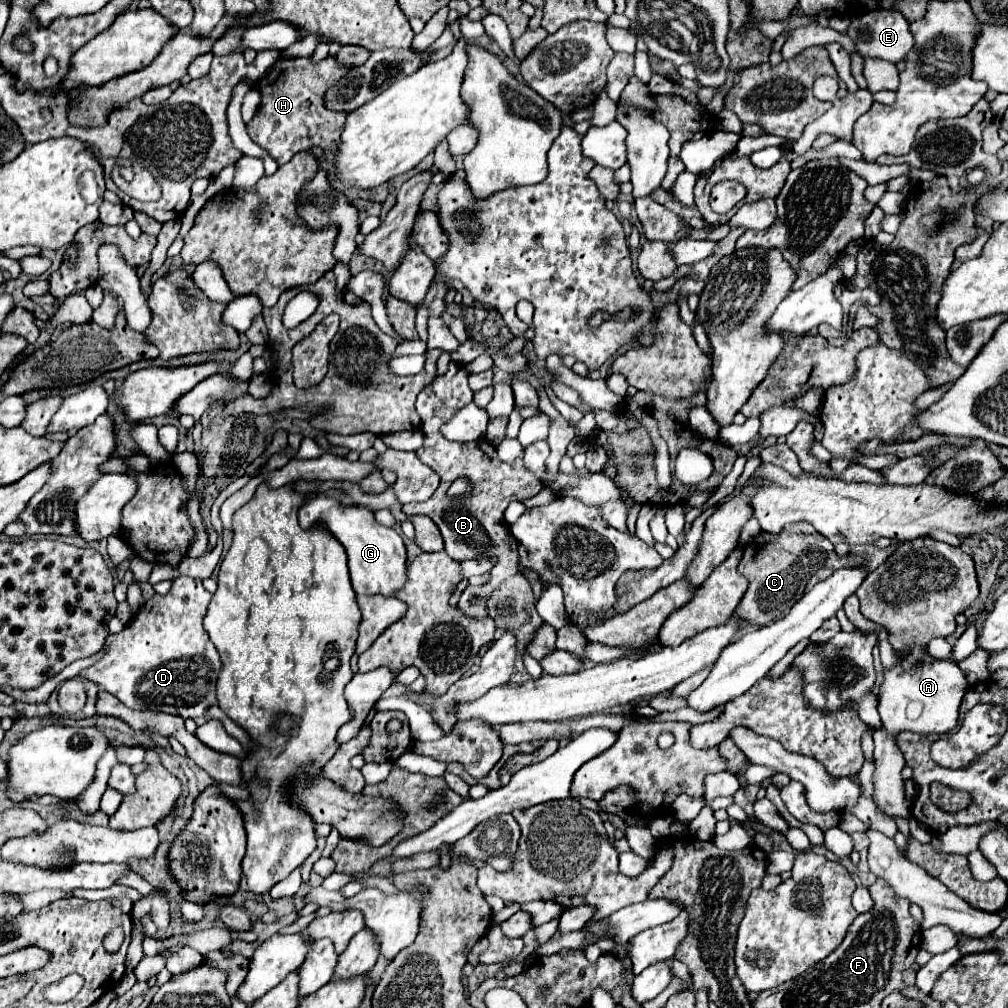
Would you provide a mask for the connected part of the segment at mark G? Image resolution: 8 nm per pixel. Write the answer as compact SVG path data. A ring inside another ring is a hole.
M312 494L308 502L300 508L300 526L310 528L322 522L346 548L350 580L356 596L382 594L394 596L406 584L406 546L398 532L386 528L374 520L370 508L364 506L338 506L336 500Z

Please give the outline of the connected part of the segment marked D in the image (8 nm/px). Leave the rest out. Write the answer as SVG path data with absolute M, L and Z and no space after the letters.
M188 576L176 578L172 590L166 596L154 594L150 600L142 604L140 612L126 624L122 632L108 636L110 648L106 656L94 666L82 670L80 676L96 684L102 684L102 690L108 690L130 708L156 710L156 712L176 714L182 718L198 718L206 714L208 708L216 704L216 682L222 670L220 654L218 650L214 650L214 644L210 642L206 630L202 628L202 620L206 616L210 598L212 594L204 590L200 580Z

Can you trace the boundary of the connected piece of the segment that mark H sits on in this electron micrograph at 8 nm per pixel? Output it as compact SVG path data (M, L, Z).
M328 56L320 62L312 62L312 58L280 58L268 72L266 76L260 78L258 82L258 92L260 92L260 106L256 110L256 116L252 118L252 122L246 124L250 138L262 146L264 150L270 152L270 156L278 162L278 164L286 164L288 160L292 160L292 156L300 150L312 148L312 146L320 146L322 150L338 150L338 142L340 142L340 134L344 130L344 120L348 116L348 112L334 112L328 110L324 106L324 96L326 90L330 86L334 86L340 78L344 78L348 72L352 70L352 66L338 66L336 56Z

